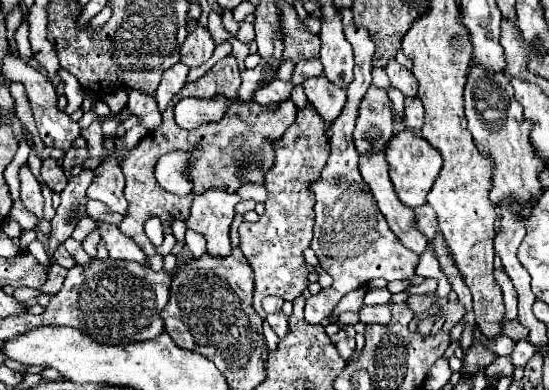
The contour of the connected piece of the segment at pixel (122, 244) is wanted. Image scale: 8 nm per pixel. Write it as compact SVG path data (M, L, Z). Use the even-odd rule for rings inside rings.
M101 223L99 225L99 235L101 235L111 259L127 259L127 261L137 261L137 263L143 263L143 265L149 263L143 249L131 237L125 237L119 231L117 225Z

